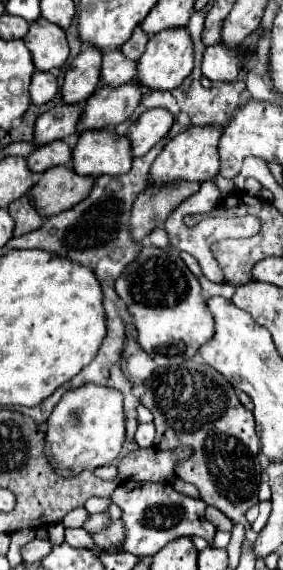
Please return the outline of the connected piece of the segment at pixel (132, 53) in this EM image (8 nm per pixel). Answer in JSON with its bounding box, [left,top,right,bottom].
[121,27,149,61]

